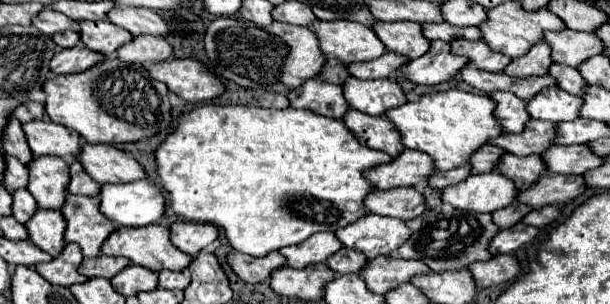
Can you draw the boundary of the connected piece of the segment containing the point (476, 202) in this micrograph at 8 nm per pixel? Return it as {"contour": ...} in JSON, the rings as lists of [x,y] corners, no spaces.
{"contour":[[[498,172],[476,174],[460,186],[448,186],[442,190],[442,200],[458,210],[468,212],[496,212],[516,202],[518,188],[510,178]]]}

